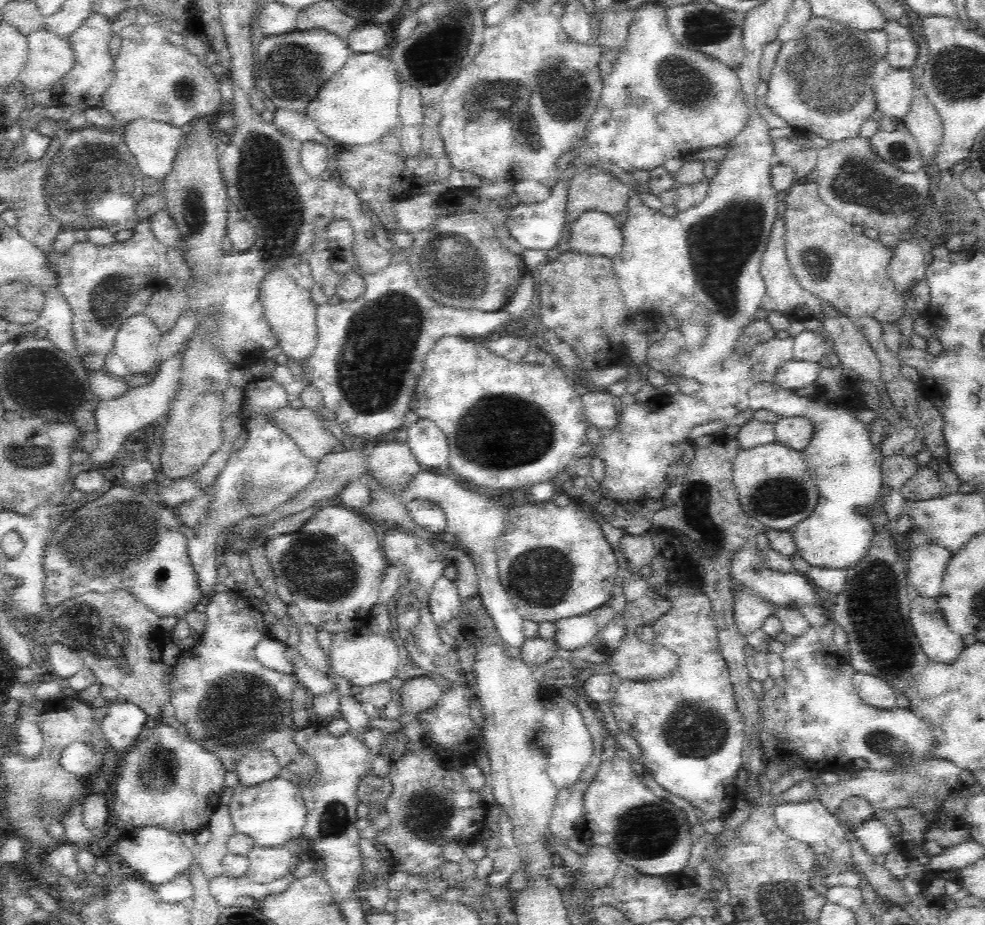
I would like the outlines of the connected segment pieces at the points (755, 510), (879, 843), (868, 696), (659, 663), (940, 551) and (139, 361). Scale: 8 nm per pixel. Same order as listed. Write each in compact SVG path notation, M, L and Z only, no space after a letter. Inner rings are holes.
M776 441L752 449L740 449L734 459L732 482L738 502L750 518L768 529L788 530L810 516L818 500L818 490L810 478L801 451Z
M865 820L854 832L864 851L871 856L886 855L894 848L891 830L880 820Z
M855 672L852 682L858 696L867 705L878 709L896 708L896 691L884 679Z
M634 630L626 632L608 662L613 674L627 682L645 683L669 675L678 666L678 655L658 641L644 642Z
M928 542L911 550L907 576L909 585L918 591L918 595L928 598L938 596L946 564L952 555L946 548Z
M140 313L123 323L114 339L113 352L126 364L129 376L152 373L159 363L159 342L164 334Z

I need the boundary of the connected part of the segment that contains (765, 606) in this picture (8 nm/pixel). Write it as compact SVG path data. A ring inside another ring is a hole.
M739 585L734 595L734 618L738 630L746 637L761 628L766 618L775 614L778 605L756 593L750 585Z

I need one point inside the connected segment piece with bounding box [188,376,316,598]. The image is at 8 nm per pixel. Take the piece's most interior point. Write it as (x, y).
(270, 469)

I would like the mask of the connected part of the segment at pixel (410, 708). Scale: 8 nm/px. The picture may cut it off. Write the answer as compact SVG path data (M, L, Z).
M419 676L406 680L399 689L401 715L398 720L404 725L439 702L442 687L434 679Z

